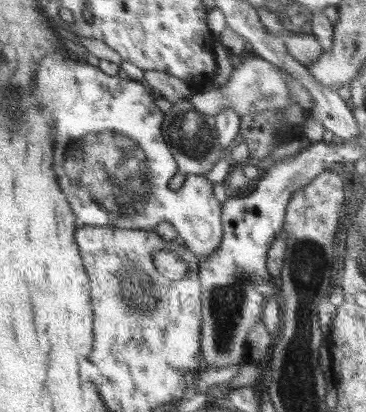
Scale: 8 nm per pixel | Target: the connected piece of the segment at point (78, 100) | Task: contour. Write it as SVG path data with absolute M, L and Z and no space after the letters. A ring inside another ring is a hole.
M47 54L37 62L35 86L30 89L30 95L34 95L39 105L39 111L47 113L55 121L55 145L53 145L53 169L57 175L57 183L67 199L67 205L76 215L76 227L82 226L109 226L111 228L131 229L131 230L154 230L154 228L163 221L169 221L176 233L185 240L186 248L194 253L198 259L205 259L211 253L219 249L223 240L223 225L221 224L221 206L215 195L210 181L203 176L183 173L179 171L177 163L171 154L169 144L163 139L162 120L163 113L153 102L152 89L144 82L135 80L126 80L120 76L110 76L103 73L99 68L81 61L67 58L61 54Z

